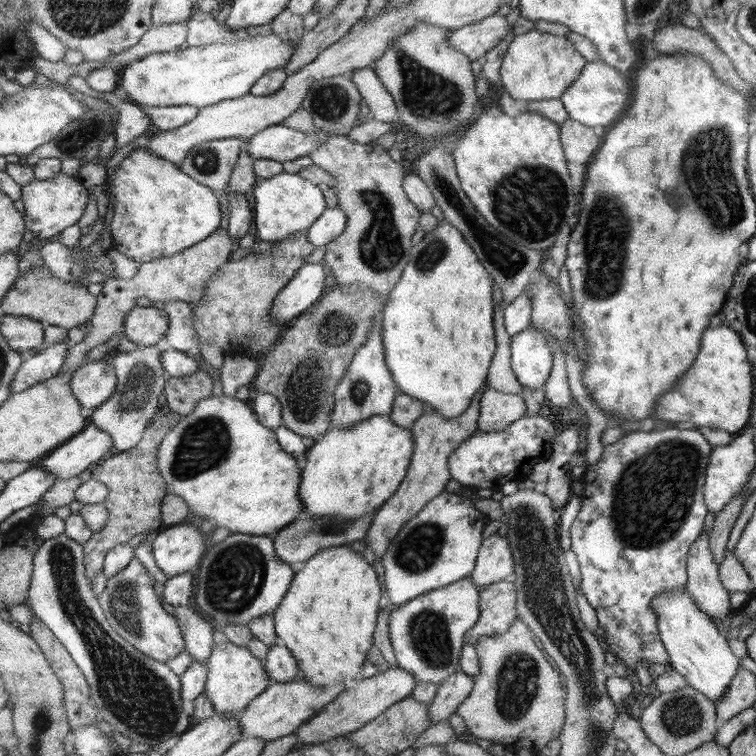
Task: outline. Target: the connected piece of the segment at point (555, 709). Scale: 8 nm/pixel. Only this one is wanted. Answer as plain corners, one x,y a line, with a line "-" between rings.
519,618
504,634
482,635
475,646
480,672
474,678
474,689
456,713
478,739
493,740
508,750
529,750
539,755
562,732
566,691
560,683
559,672
546,653
536,646
533,636

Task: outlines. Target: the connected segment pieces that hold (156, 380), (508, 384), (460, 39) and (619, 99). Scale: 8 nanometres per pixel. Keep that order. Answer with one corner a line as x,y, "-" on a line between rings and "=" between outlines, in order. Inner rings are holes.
164,345
137,347
133,352
119,352
112,359
117,376
116,390
95,408
90,418
90,422
111,436
113,446
119,452
130,450
140,442
148,421
158,410
158,396
167,383
168,375
161,361
=
494,305
493,327
496,350
489,366
487,386
506,394
523,397
523,386
518,382
511,367
511,336
505,331
503,310
505,305
=
494,13
478,22
452,30
449,34
449,43
452,48
463,52
468,60
482,61
483,56
510,31
506,17
=
599,59
584,66
580,76
572,82
572,85
568,86
567,90
564,90
560,100
572,120
577,120
584,126
602,132
612,122
616,122
619,119
618,116
626,110
626,104
630,100
630,92
632,90
626,82
626,76
620,75
618,70

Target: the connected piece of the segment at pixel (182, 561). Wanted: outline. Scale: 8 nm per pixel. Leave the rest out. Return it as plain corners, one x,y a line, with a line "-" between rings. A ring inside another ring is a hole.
187,522
159,530
151,544
156,566
168,579
198,569
209,547
208,538

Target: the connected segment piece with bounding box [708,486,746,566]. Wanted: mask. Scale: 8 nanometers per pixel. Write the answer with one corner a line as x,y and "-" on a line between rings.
744,486
744,490
739,495
734,496
718,514
715,514
713,528
709,533
708,546
716,566
719,566
724,561
730,531
745,502
745,489

